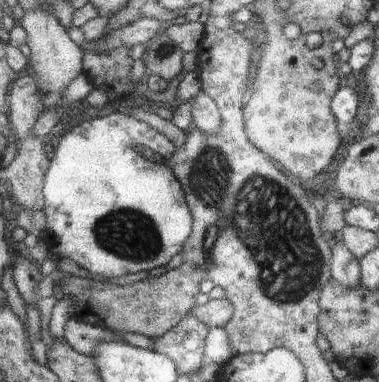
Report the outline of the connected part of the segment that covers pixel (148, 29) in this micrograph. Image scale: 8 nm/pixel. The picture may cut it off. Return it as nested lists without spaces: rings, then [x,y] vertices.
[[[145,17],[136,23],[131,23],[130,25],[117,29],[112,33],[105,34],[105,36],[97,42],[85,42],[83,48],[85,52],[89,49],[93,49],[94,51],[109,50],[111,47],[120,44],[127,45],[128,48],[131,48],[132,46],[146,43],[159,32],[159,28],[161,28],[160,20]]]

